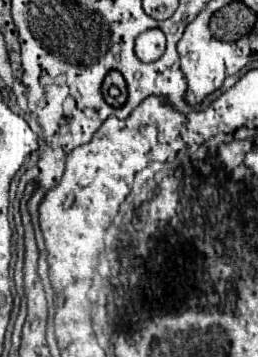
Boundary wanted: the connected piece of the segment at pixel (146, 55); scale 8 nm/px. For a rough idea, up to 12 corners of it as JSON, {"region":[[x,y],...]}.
{"region":[[145,30],[135,40],[141,62],[155,62],[165,52],[161,30]]}

